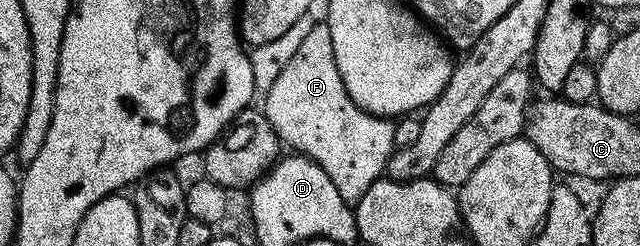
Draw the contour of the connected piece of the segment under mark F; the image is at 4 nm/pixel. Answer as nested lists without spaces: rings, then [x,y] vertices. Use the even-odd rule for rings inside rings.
[[[316,23],[298,46],[294,57],[282,68],[274,85],[268,89],[262,112],[270,119],[277,137],[285,146],[293,145],[297,154],[310,157],[317,161],[330,175],[334,187],[338,187],[338,195],[349,203],[355,203],[366,195],[366,191],[375,181],[379,181],[388,168],[388,158],[394,152],[396,129],[386,117],[375,117],[372,113],[358,108],[350,99],[346,87],[342,83],[342,75],[338,75],[338,67],[334,63],[334,47],[330,43],[330,31],[327,24]]]

